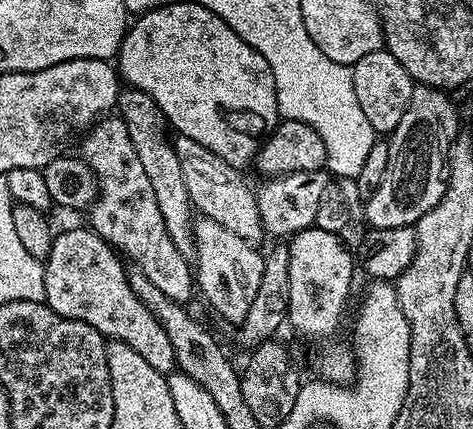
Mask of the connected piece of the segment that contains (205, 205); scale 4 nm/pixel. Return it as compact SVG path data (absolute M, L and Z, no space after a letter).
M177 136L174 144L182 163L182 180L186 183L186 191L193 208L199 214L214 219L214 223L226 227L226 231L234 231L234 235L238 235L238 239L245 243L263 246L266 234L262 215L258 211L253 186L244 182L245 174L226 163L226 159L218 159L214 151L206 151L202 143L194 143L194 139Z

